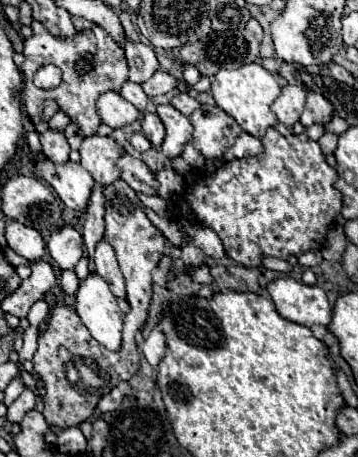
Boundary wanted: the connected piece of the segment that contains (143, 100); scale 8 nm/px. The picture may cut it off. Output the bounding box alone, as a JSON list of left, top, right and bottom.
[121,81,149,113]

